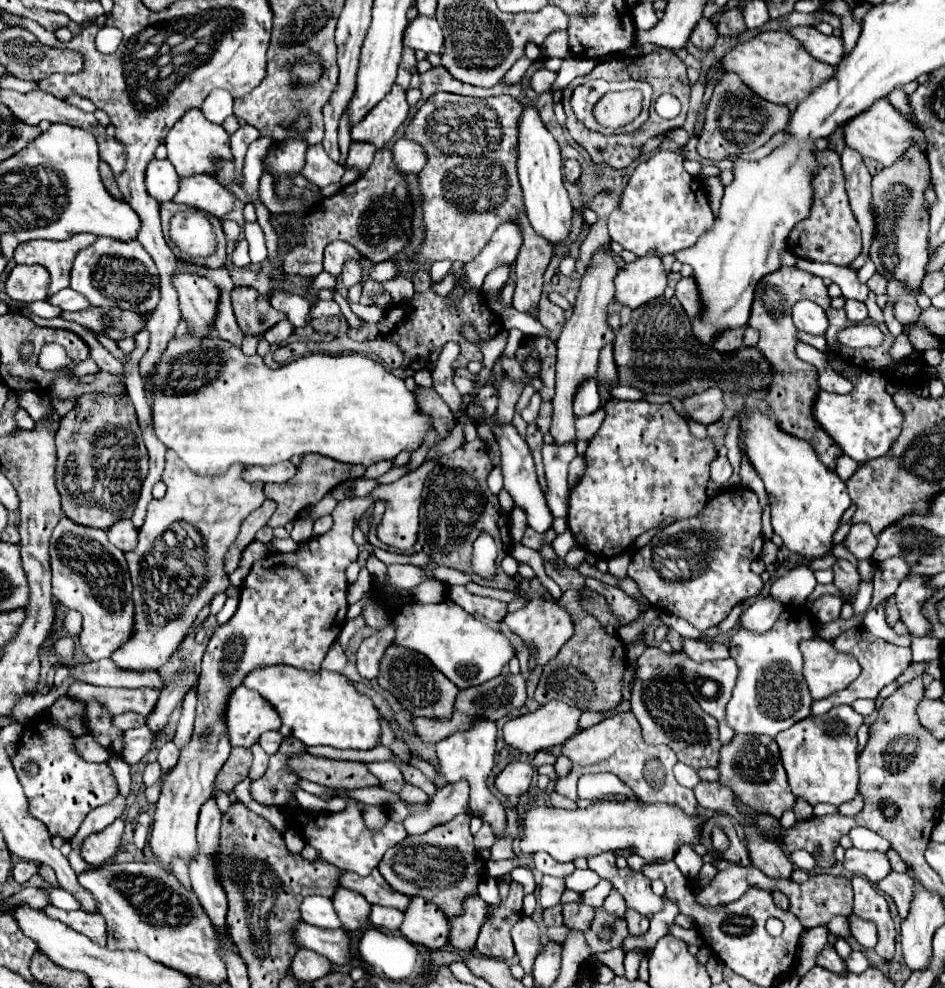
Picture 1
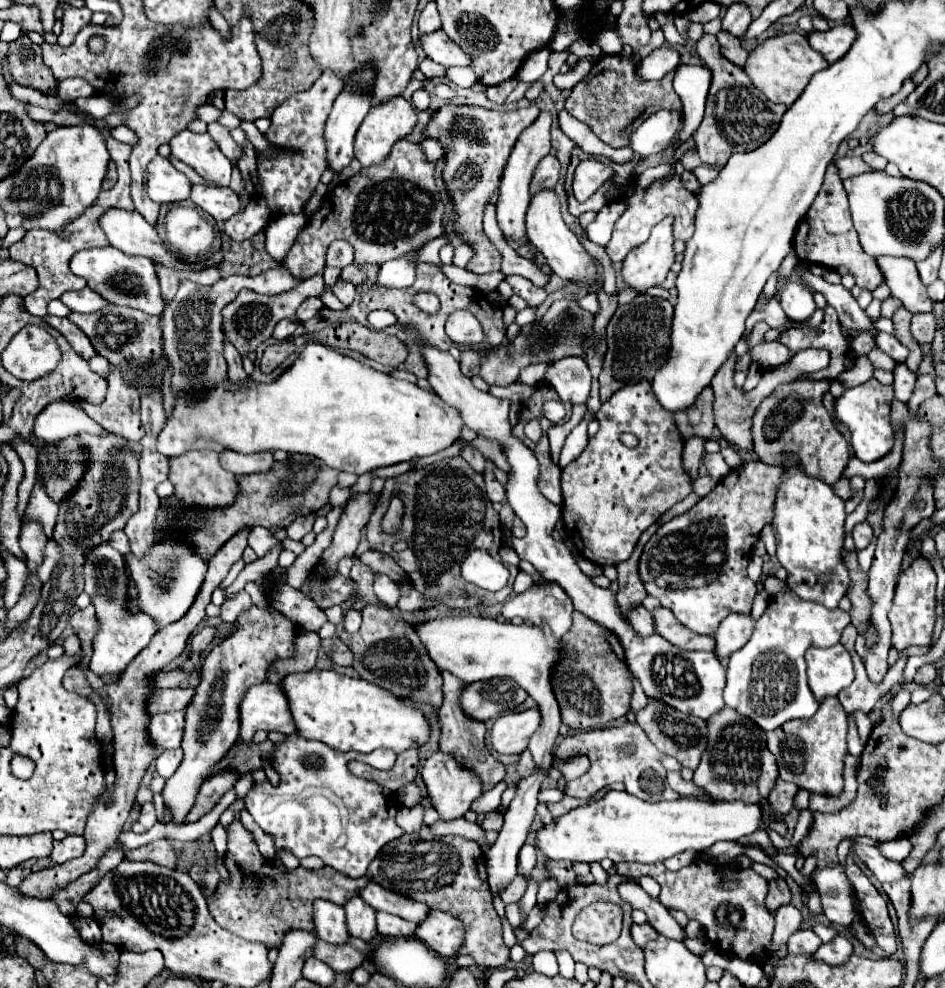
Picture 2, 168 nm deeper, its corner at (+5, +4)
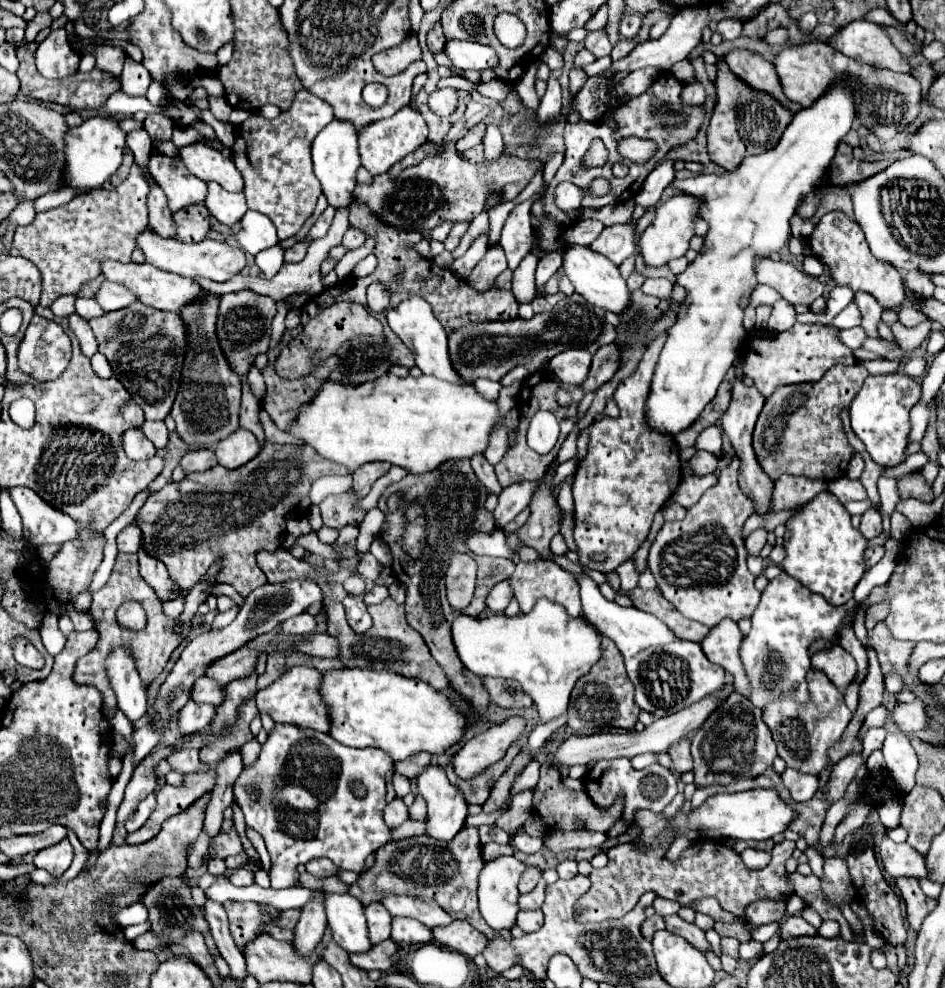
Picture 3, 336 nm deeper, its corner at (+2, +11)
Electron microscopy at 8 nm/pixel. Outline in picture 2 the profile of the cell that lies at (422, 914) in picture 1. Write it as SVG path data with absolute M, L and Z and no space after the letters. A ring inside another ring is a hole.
M431 909L417 925L415 937L441 957L455 957L463 943L463 923L459 923L459 919L449 913Z

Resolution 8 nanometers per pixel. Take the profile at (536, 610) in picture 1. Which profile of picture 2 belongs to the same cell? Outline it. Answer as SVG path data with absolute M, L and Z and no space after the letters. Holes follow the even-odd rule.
M541 583L525 593L513 595L503 603L503 617L507 621L521 617L531 625L549 625L553 635L561 639L571 627L573 603L557 583Z

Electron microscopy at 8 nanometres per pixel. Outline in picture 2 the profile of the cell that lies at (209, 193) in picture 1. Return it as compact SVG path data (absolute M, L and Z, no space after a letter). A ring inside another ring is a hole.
M193 185L191 201L205 213L209 213L215 221L227 221L229 217L239 213L239 197L233 193L231 187Z

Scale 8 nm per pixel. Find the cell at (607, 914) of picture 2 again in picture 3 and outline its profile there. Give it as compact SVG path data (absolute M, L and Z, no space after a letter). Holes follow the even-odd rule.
M664 831L659 834L660 844L642 851L636 844L625 843L610 848L608 864L600 870L590 872L590 890L576 902L576 910L582 910L576 920L594 920L602 922L608 918L618 918L630 912L638 898L644 892L654 892L660 898L668 898L678 902L680 906L688 906L694 900L714 896L726 912L742 916L744 908L756 900L782 900L792 895L792 884L786 872L786 860L796 850L796 844L784 840L776 844L772 850L772 860L762 870L750 870L744 866L742 858L718 840L696 840L692 842L678 860L668 860L666 852L675 840L672 832Z

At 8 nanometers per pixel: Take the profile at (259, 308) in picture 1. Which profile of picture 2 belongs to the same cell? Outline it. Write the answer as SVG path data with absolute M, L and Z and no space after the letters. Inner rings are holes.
M321 273L303 281L299 287L295 287L291 291L285 291L285 293L279 293L279 295L261 295L261 293L255 293L251 289L243 289L243 291L239 291L237 299L223 309L223 321L225 321L223 323L223 333L231 339L231 343L237 347L237 351L241 355L247 355L249 351L255 351L257 345L261 345L263 341L267 341L271 337L271 331L273 331L277 321L281 321L285 317L293 317L295 309L307 297L321 295L323 291L325 291L325 283L323 283Z

